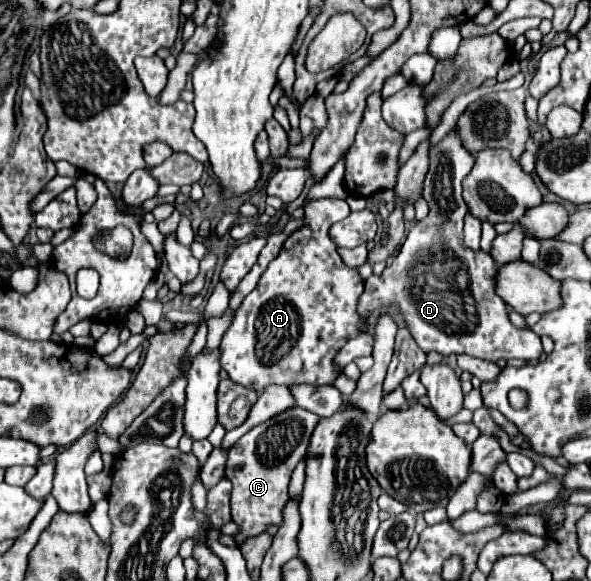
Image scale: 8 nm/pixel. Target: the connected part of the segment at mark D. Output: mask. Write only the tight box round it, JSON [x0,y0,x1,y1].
[357,131,543,361]

